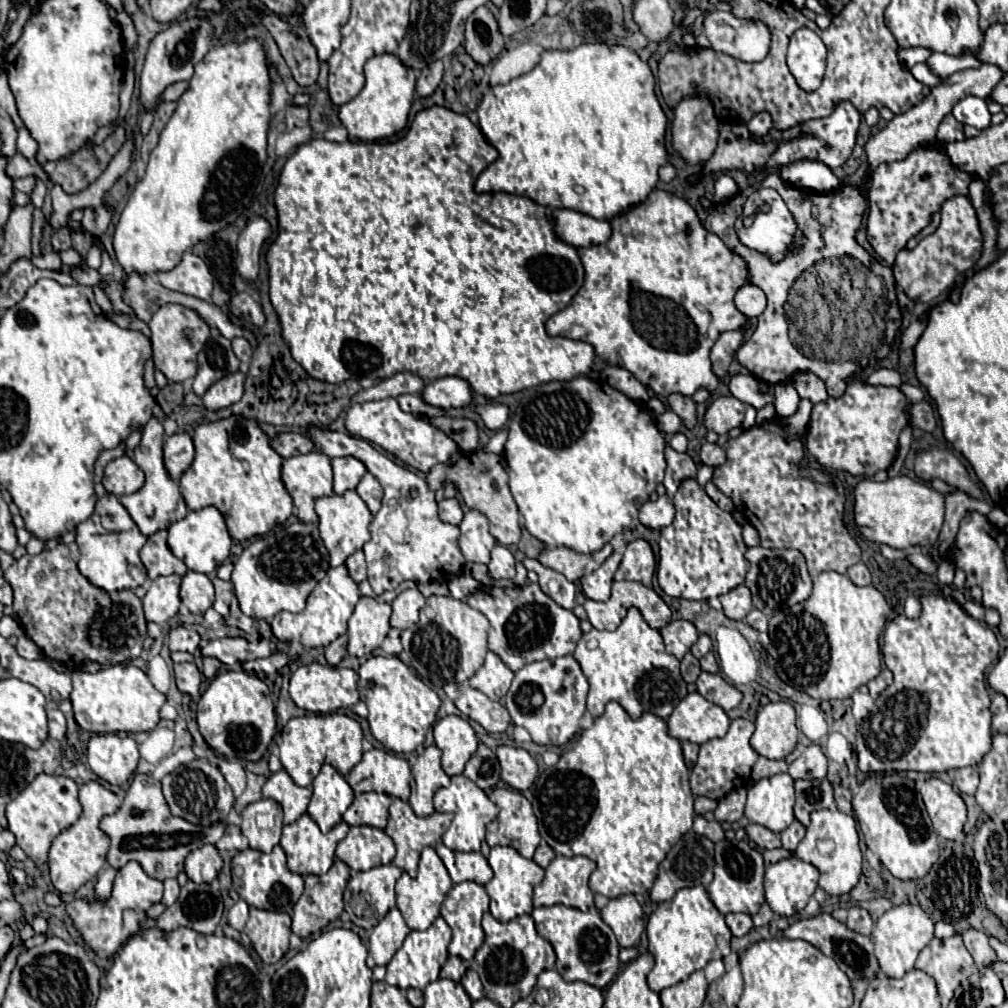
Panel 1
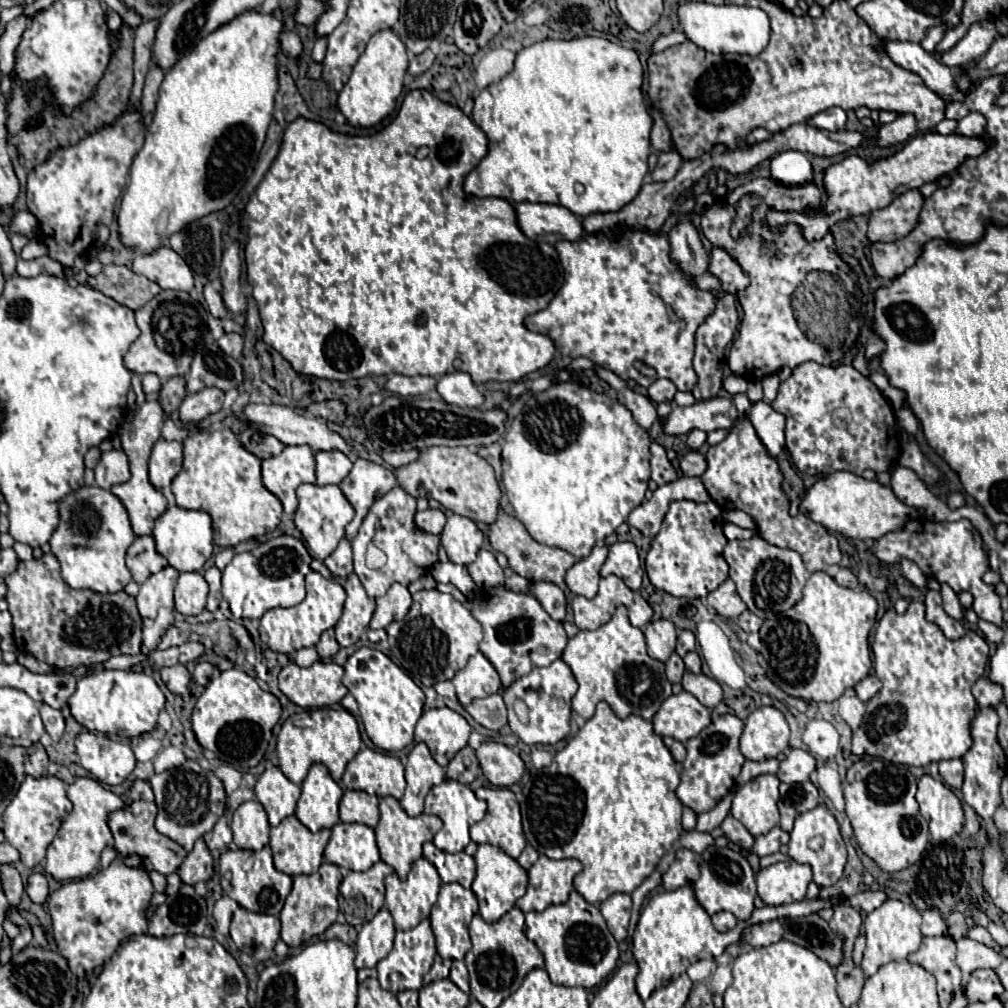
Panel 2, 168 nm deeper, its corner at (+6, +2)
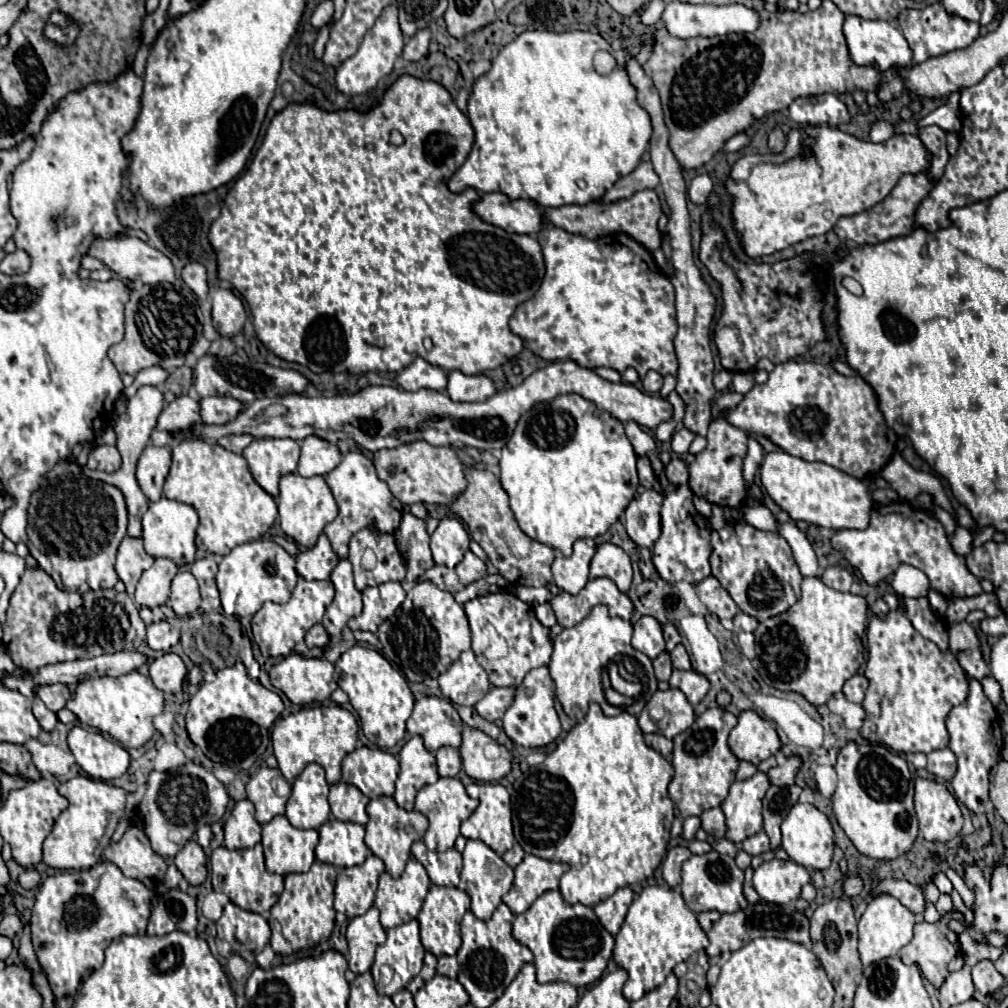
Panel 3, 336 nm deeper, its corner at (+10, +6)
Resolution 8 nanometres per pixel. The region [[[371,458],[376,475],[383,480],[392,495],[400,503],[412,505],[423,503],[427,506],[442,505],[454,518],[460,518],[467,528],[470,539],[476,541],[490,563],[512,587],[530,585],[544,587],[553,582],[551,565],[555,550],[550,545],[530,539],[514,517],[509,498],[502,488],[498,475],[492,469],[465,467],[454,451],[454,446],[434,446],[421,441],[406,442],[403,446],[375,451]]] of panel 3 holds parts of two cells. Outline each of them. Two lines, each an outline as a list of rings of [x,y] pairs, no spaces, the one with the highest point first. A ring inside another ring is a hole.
[[[418,439],[403,446],[375,451],[373,455],[371,460],[376,475],[388,484],[390,492],[400,503],[410,506],[414,503],[431,506],[430,503],[434,503],[446,508],[466,489],[465,465],[460,463],[454,446],[434,446]]]
[[[465,467],[464,477],[467,486],[452,503],[446,506],[454,518],[460,518],[467,528],[470,539],[476,541],[490,563],[497,569],[497,574],[502,575],[512,587],[517,585],[530,585],[532,587],[544,587],[553,582],[551,565],[555,559],[555,550],[550,545],[544,545],[539,541],[530,539],[514,517],[510,508],[509,498],[502,488],[498,475],[492,469],[476,469]]]

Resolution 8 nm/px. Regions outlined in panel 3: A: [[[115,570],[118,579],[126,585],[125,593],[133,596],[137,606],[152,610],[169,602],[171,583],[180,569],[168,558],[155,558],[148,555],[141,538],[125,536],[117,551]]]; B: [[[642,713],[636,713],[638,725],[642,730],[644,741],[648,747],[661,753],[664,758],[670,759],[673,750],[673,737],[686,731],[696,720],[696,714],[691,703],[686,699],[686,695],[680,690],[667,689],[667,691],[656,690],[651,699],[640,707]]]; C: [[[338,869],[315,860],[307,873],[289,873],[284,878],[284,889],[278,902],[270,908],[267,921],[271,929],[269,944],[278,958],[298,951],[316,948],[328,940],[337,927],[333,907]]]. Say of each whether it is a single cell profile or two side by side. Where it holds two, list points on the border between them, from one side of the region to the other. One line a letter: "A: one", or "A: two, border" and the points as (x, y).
A: two, border (155, 558), (139, 576), (133, 595)
B: two, border (643, 734), (663, 734), (670, 740)
C: one

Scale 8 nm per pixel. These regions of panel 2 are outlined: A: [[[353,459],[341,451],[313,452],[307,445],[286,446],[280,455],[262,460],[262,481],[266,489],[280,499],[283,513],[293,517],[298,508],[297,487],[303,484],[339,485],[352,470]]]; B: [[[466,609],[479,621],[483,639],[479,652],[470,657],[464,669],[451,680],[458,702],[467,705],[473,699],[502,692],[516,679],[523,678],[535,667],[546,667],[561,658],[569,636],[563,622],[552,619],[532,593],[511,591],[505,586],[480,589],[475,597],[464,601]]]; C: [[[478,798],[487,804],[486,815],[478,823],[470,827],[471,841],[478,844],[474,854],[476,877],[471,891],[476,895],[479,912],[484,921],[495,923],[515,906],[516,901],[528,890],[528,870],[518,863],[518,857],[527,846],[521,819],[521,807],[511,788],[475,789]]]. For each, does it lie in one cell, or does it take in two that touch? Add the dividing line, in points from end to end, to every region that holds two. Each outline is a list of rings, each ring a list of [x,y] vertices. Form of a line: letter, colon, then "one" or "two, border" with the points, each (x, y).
A: two, border (315, 452), (315, 468), (315, 483)
B: two, border (479, 652), (485, 656), (496, 671), (503, 687)
C: two, border (479, 846), (483, 842), (496, 844), (517, 859)

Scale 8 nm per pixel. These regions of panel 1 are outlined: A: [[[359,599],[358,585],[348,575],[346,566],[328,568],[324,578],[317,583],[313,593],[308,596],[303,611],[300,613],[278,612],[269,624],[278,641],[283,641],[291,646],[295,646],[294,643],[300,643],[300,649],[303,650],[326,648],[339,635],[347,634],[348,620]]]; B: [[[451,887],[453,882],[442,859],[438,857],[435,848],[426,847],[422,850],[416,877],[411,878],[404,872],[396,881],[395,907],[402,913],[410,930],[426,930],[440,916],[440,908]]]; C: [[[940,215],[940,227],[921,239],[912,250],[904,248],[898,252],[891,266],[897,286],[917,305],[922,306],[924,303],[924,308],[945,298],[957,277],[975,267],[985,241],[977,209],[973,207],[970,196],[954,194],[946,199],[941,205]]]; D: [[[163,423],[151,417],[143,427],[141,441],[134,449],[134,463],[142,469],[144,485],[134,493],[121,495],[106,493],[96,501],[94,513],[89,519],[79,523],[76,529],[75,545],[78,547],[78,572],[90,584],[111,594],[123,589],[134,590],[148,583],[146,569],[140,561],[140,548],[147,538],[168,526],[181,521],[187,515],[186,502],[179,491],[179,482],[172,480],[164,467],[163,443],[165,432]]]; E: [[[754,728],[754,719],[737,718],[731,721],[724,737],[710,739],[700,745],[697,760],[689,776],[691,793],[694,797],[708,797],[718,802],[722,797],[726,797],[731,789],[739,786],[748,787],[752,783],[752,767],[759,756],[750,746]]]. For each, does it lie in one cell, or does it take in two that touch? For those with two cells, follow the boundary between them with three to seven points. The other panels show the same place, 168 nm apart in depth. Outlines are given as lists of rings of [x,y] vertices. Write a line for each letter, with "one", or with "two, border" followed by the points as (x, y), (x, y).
A: one
B: one
C: one
D: two, border (119, 498), (119, 502), (146, 538)
E: one

